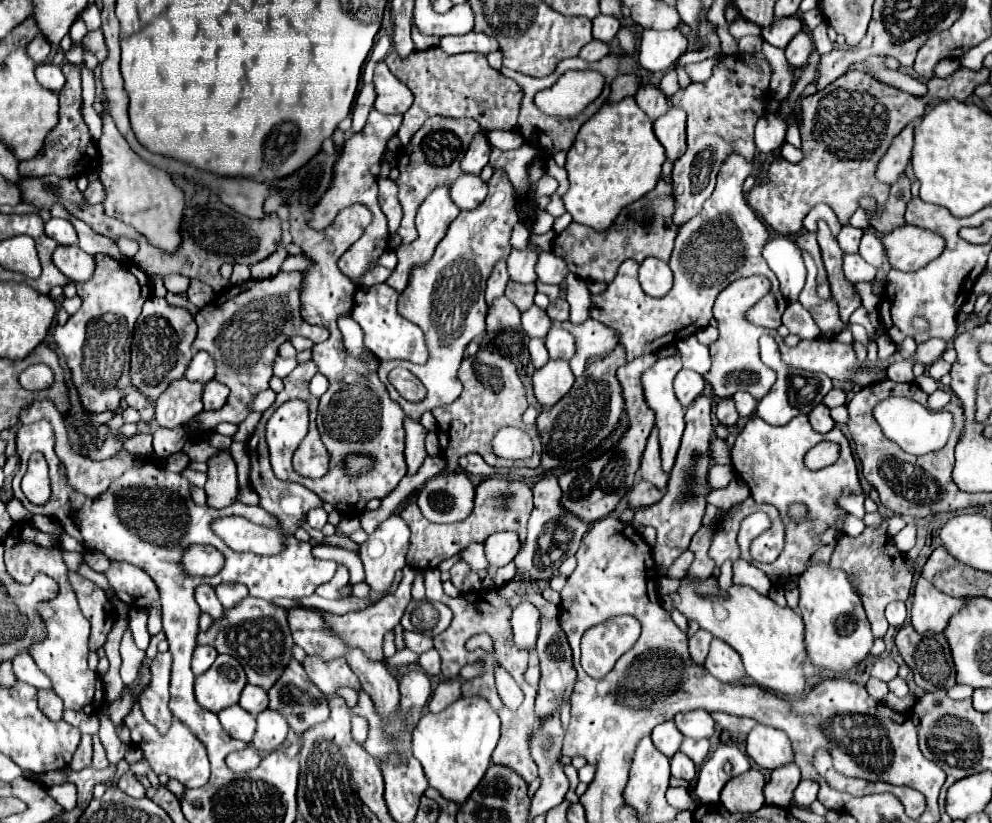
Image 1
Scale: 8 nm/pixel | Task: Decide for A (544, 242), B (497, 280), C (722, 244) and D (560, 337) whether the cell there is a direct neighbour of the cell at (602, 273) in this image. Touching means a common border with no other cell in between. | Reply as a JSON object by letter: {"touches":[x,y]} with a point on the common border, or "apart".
{"A":{"touches":[552,242]},"B":"apart","C":{"touches":[621,264]},"D":"apart"}

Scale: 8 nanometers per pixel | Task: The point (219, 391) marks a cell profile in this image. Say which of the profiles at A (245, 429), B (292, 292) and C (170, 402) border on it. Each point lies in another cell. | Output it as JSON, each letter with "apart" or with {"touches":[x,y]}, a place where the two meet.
{"A":"apart","B":{"touches":[227,398]},"C":{"touches":[201,396]}}

